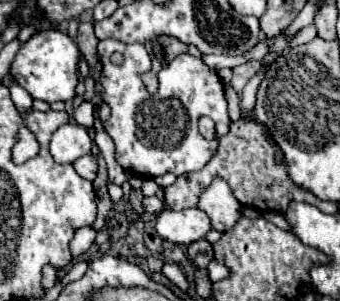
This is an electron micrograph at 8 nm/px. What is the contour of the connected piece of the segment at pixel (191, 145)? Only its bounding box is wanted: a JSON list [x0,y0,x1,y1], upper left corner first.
[99,39,231,177]

